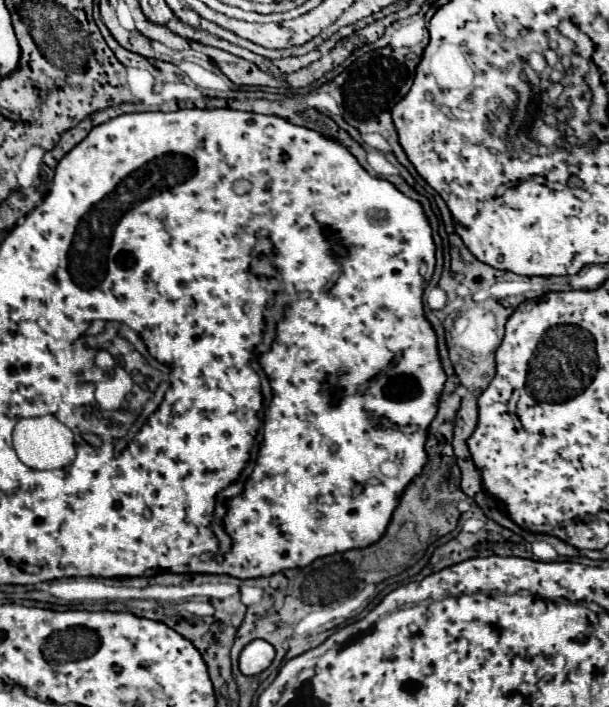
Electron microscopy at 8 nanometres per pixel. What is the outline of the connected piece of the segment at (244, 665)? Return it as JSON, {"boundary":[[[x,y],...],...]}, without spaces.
{"boundary":[[[253,640],[243,648],[243,652],[239,656],[239,668],[245,676],[261,674],[271,664],[273,656],[275,656],[275,650],[269,642]]]}

